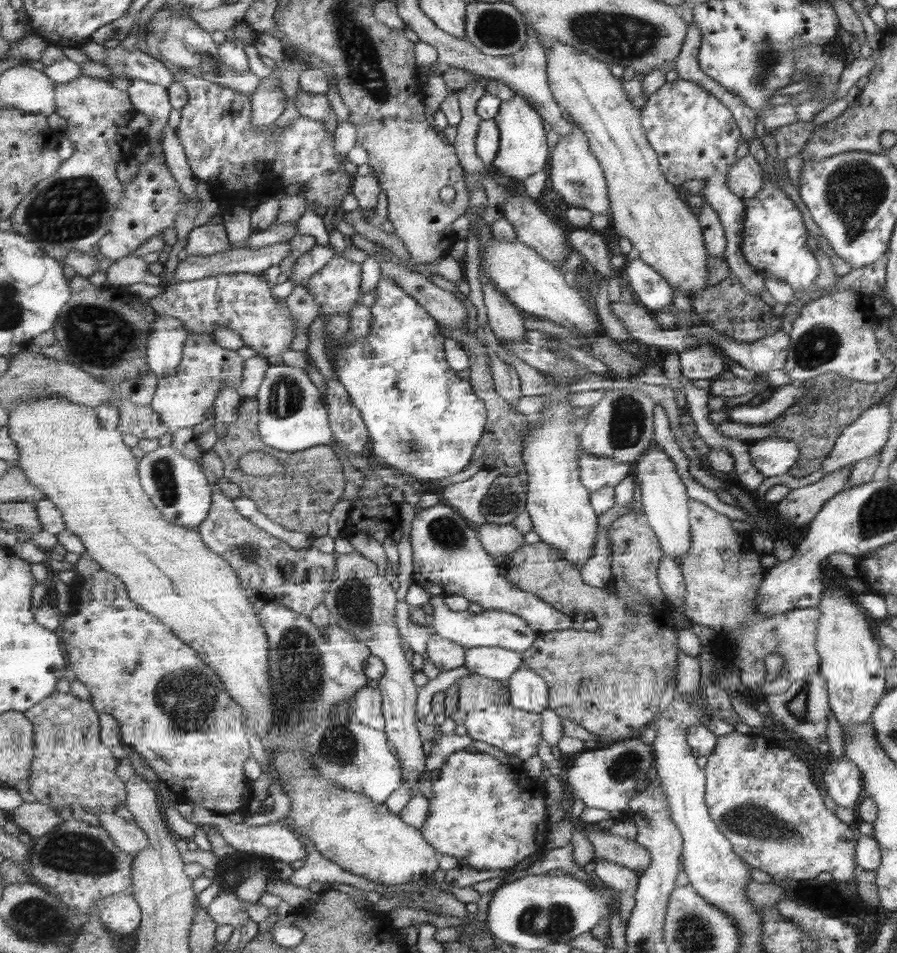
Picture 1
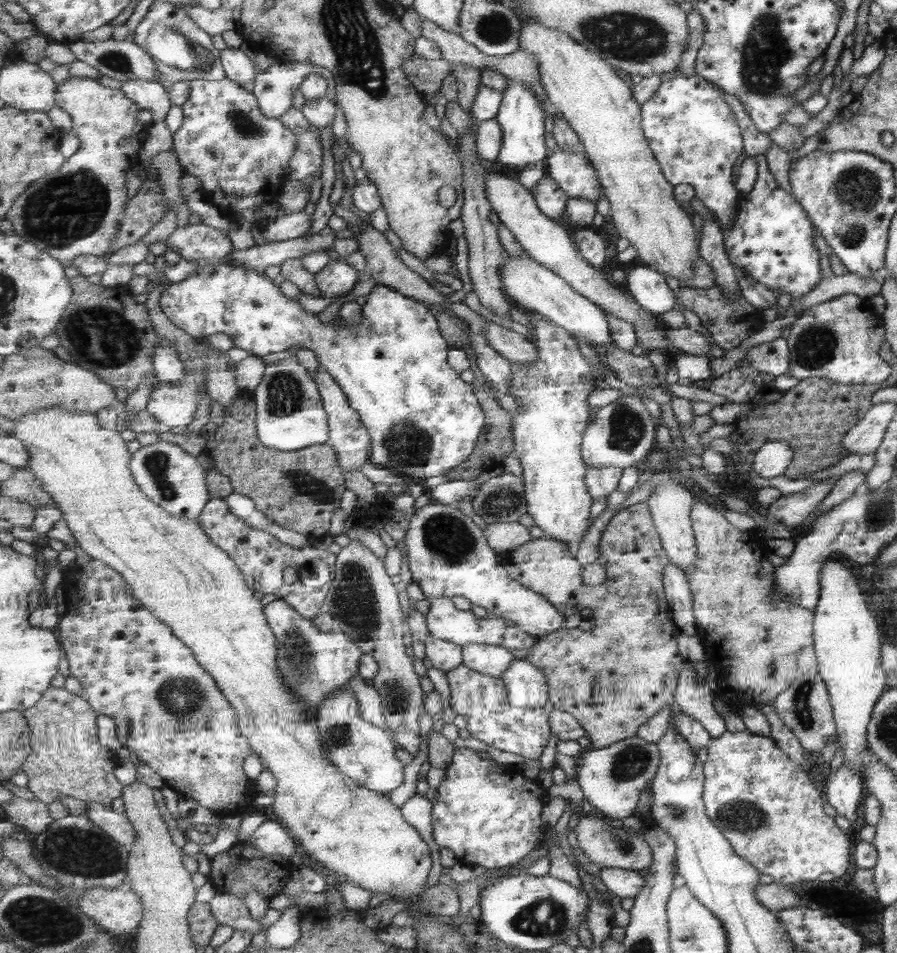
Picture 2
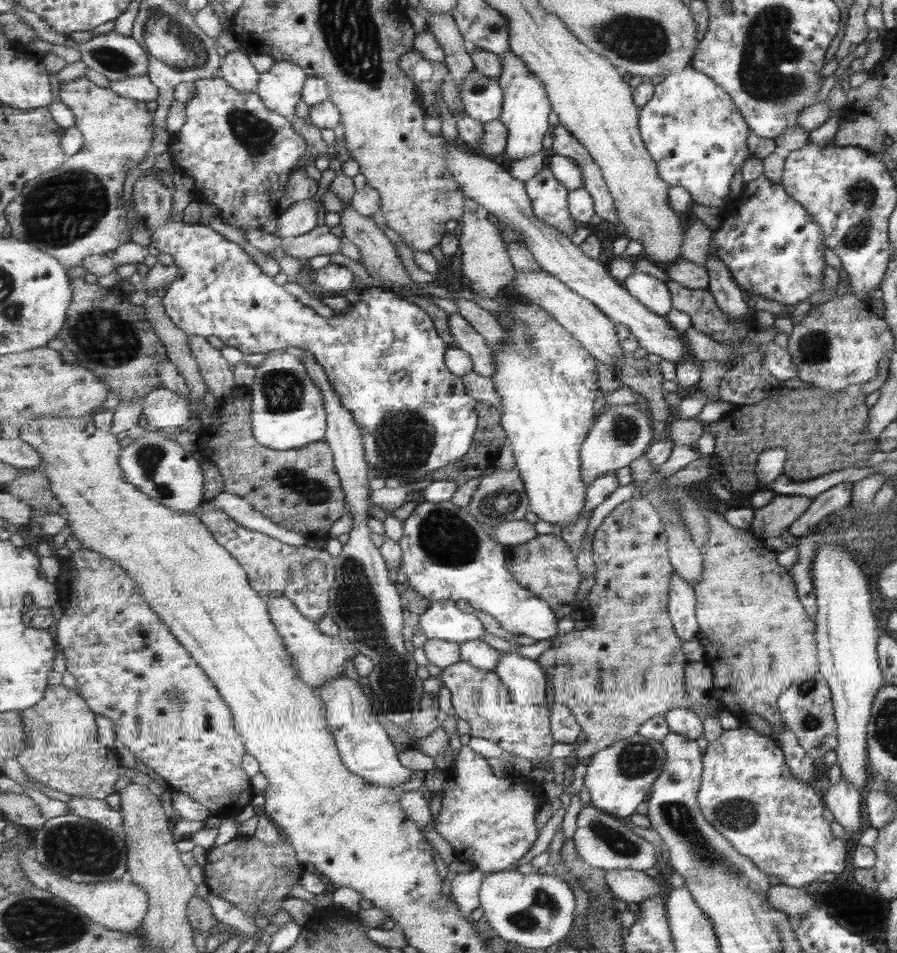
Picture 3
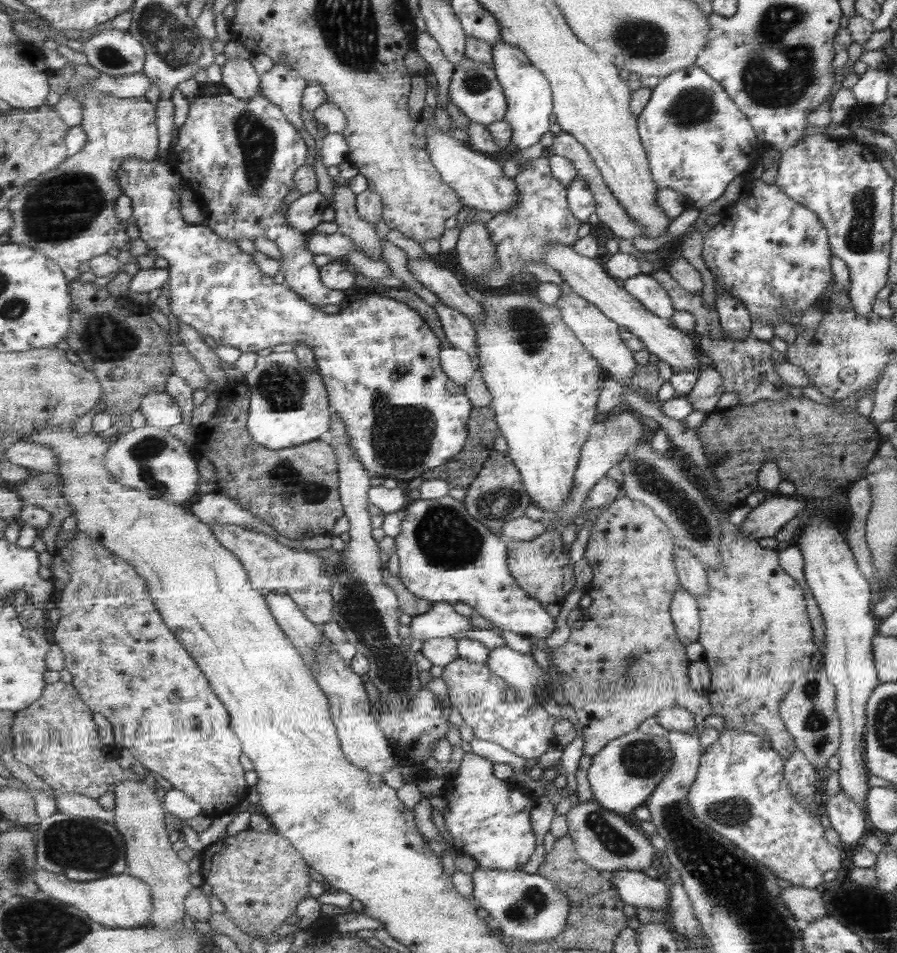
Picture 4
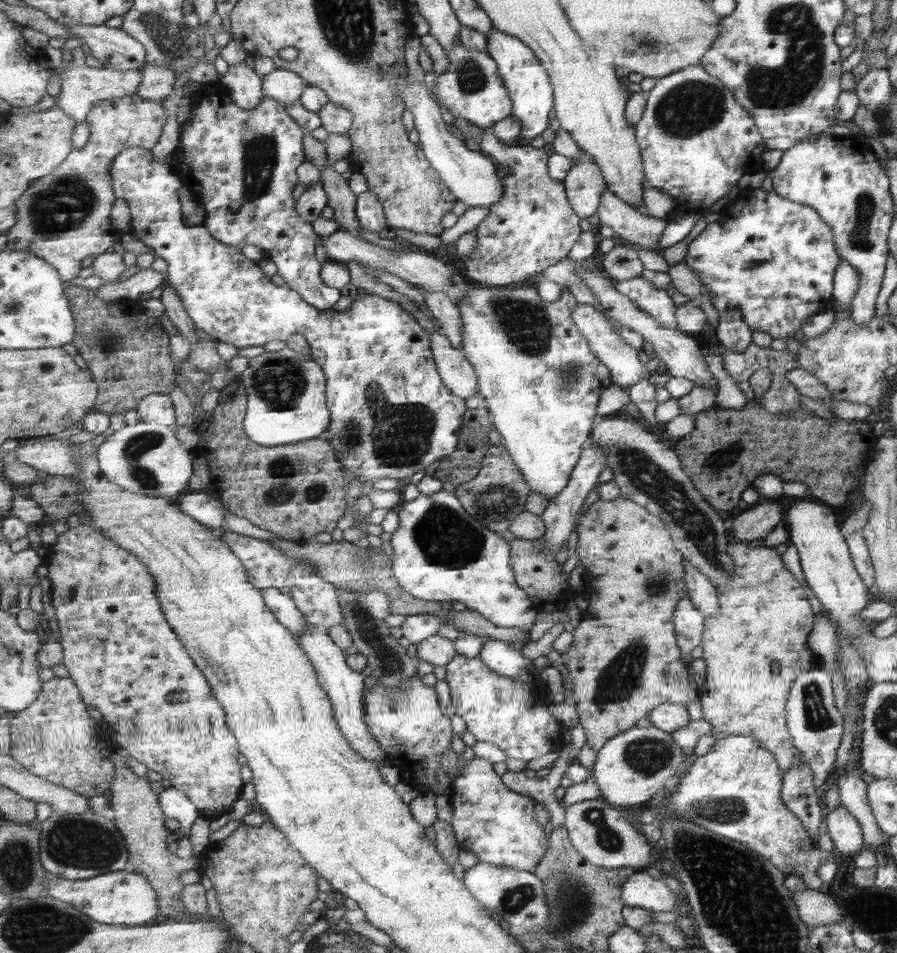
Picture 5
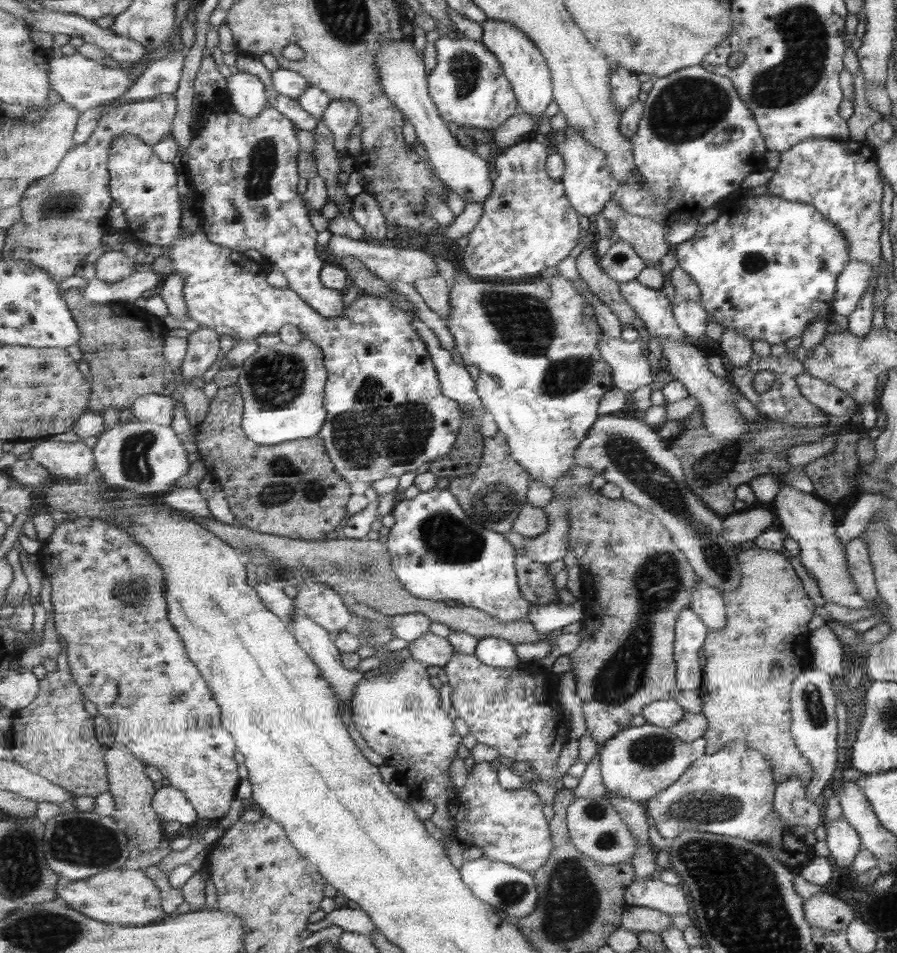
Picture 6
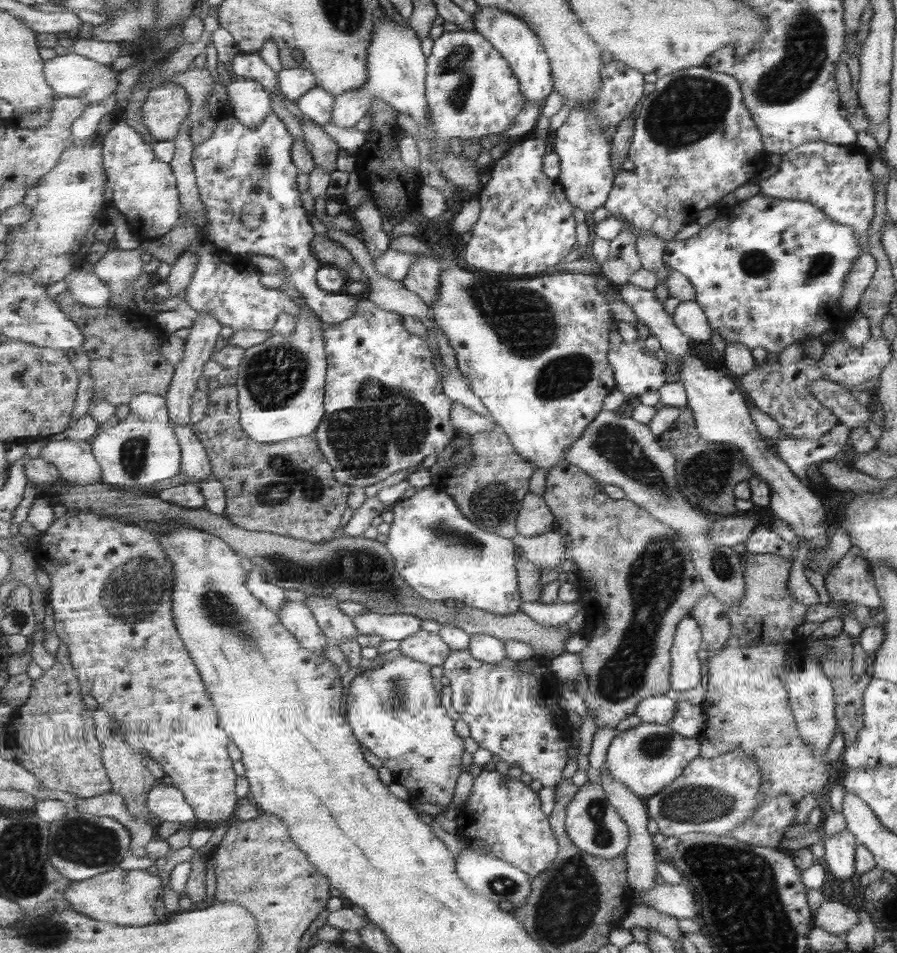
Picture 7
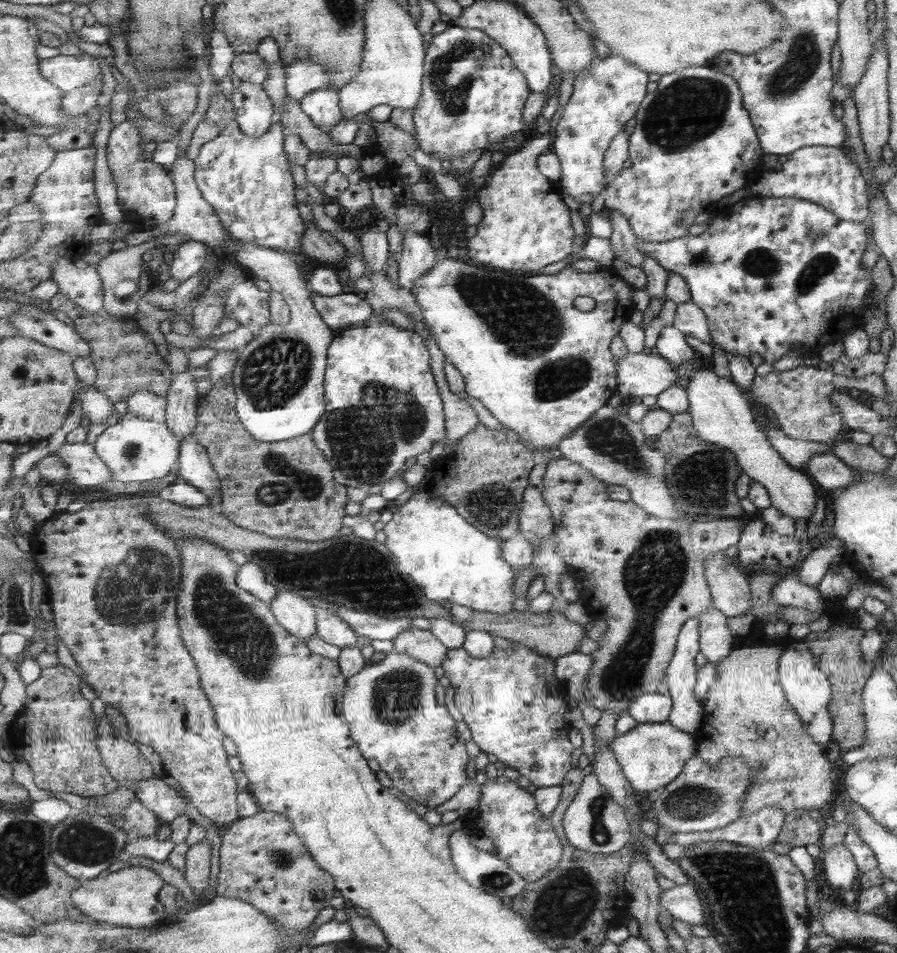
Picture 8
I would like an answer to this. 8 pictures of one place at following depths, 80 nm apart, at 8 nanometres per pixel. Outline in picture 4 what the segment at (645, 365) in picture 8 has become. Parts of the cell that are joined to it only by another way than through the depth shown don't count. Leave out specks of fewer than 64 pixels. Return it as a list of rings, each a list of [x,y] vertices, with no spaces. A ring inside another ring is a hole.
[[[569,288],[562,289],[562,297],[558,304],[563,313],[563,322],[575,332],[575,336],[581,340],[582,344],[593,354],[593,357],[601,364],[605,372],[609,372],[615,381],[628,386],[639,364],[635,360],[635,352],[626,342],[623,341],[623,331],[618,323],[610,320],[607,315],[595,303],[589,302],[586,298],[570,291]]]

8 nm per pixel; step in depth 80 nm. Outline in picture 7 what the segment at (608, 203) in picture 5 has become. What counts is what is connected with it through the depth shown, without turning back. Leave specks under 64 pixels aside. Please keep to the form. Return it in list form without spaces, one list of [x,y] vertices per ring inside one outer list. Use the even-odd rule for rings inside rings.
[[[628,220],[623,221],[623,227],[636,234],[637,250],[639,251],[642,268],[652,272],[658,278],[658,284],[666,284],[670,277],[670,267],[664,261],[663,255],[667,241],[659,238],[654,232],[642,232],[635,228]]]

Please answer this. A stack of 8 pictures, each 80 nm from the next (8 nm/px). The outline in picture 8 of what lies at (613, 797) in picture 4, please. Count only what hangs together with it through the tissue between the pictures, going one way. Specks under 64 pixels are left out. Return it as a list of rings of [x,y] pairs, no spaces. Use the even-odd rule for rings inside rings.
[[[671,721],[656,723],[638,723],[627,734],[617,735],[612,743],[613,750],[623,767],[627,780],[640,796],[651,794],[671,781],[682,772],[687,760],[697,753],[696,734],[682,731]]]

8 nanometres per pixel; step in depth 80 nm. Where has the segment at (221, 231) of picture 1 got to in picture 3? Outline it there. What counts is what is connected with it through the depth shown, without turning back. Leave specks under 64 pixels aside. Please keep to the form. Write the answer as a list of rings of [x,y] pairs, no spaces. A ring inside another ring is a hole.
[[[155,167],[144,170],[144,175],[134,184],[134,192],[132,193],[134,210],[142,216],[144,226],[151,230],[150,244],[155,247],[158,252],[163,254],[170,254],[174,259],[174,264],[178,266],[179,276],[169,285],[162,301],[166,308],[166,313],[172,319],[176,326],[183,330],[189,336],[217,336],[223,340],[226,346],[231,346],[241,350],[245,355],[249,354],[266,354],[269,351],[275,352],[279,349],[286,349],[287,347],[295,347],[299,349],[309,350],[311,354],[315,354],[317,361],[325,368],[329,383],[333,387],[333,391],[341,397],[341,403],[351,414],[353,414],[356,423],[359,425],[361,436],[363,437],[363,446],[365,447],[365,457],[367,463],[371,465],[373,470],[381,471],[382,478],[401,478],[401,480],[424,480],[429,478],[435,470],[441,471],[445,466],[456,466],[463,456],[467,455],[471,448],[471,443],[474,441],[475,433],[477,432],[477,407],[478,403],[475,398],[471,398],[467,394],[465,384],[461,377],[451,373],[447,369],[446,354],[449,346],[443,338],[439,336],[437,327],[435,327],[435,320],[431,315],[421,306],[407,299],[401,297],[394,289],[371,287],[366,288],[359,296],[359,300],[351,306],[350,310],[343,314],[335,314],[331,318],[323,318],[319,316],[313,308],[306,306],[303,302],[299,302],[293,294],[289,294],[285,290],[285,286],[277,284],[273,276],[267,276],[259,266],[253,261],[251,255],[247,254],[240,244],[231,242],[226,236],[220,232],[213,230],[211,226],[194,226],[187,224],[181,216],[173,214],[173,191],[169,181],[173,173],[163,172]]]

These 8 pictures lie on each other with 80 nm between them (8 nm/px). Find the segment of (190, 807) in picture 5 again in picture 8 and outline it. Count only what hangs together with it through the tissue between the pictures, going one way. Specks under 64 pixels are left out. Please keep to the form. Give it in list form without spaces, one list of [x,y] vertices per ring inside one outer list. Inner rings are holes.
[[[159,778],[147,779],[138,784],[136,797],[143,802],[143,806],[149,808],[158,815],[163,822],[173,822],[179,816],[185,816],[187,810],[183,799],[182,791],[175,790]]]

